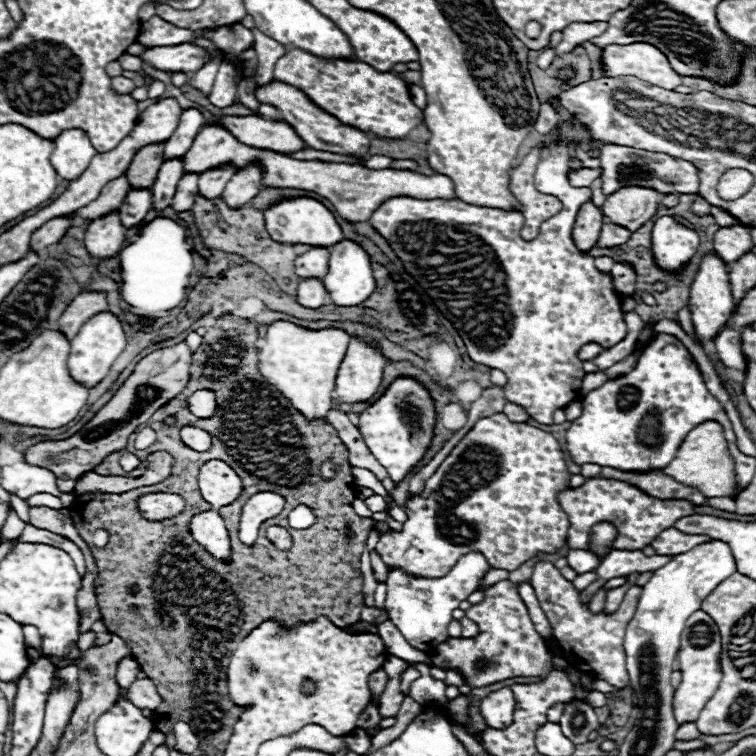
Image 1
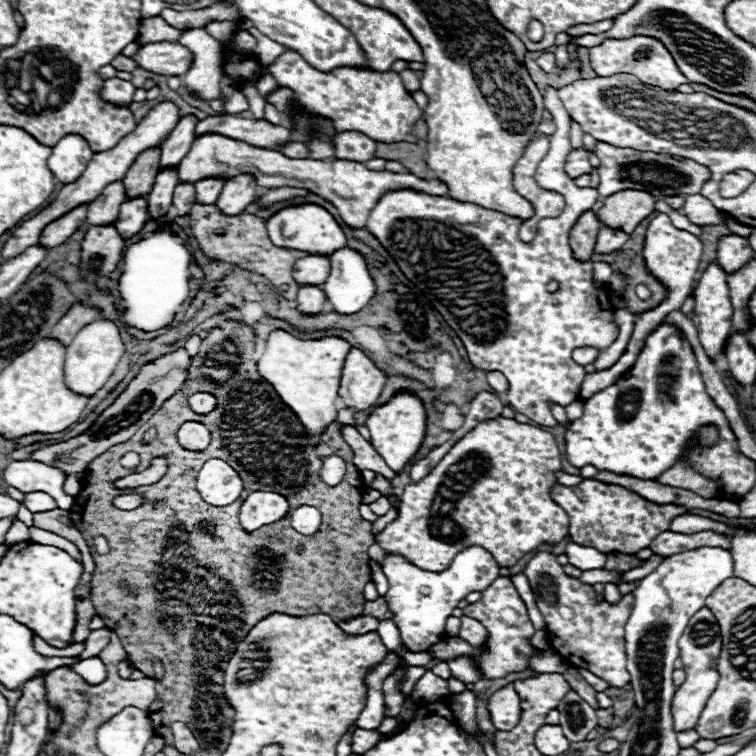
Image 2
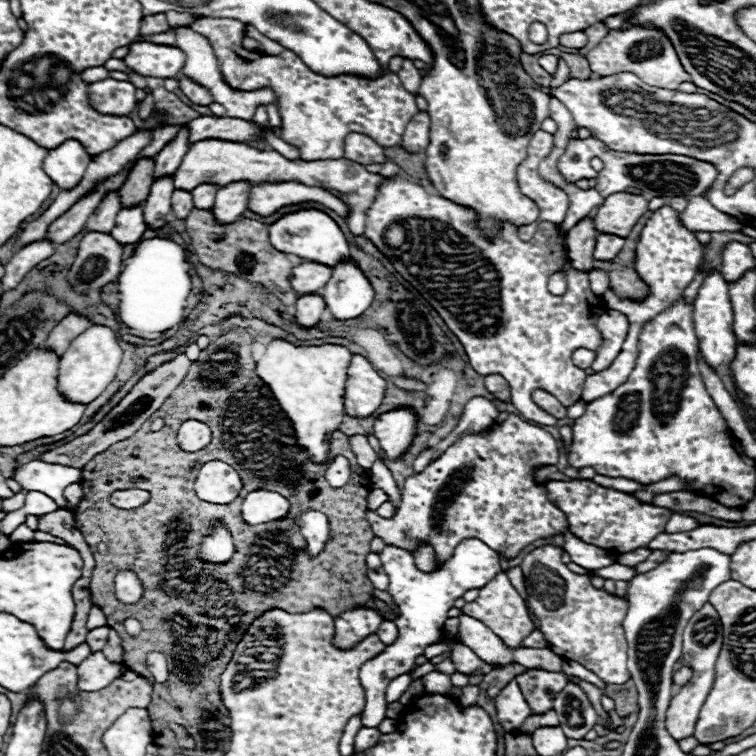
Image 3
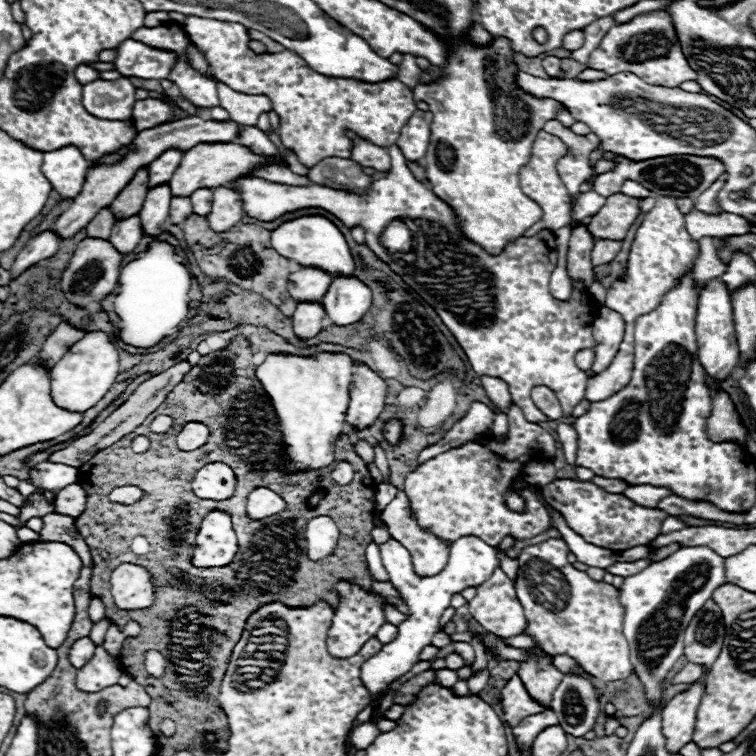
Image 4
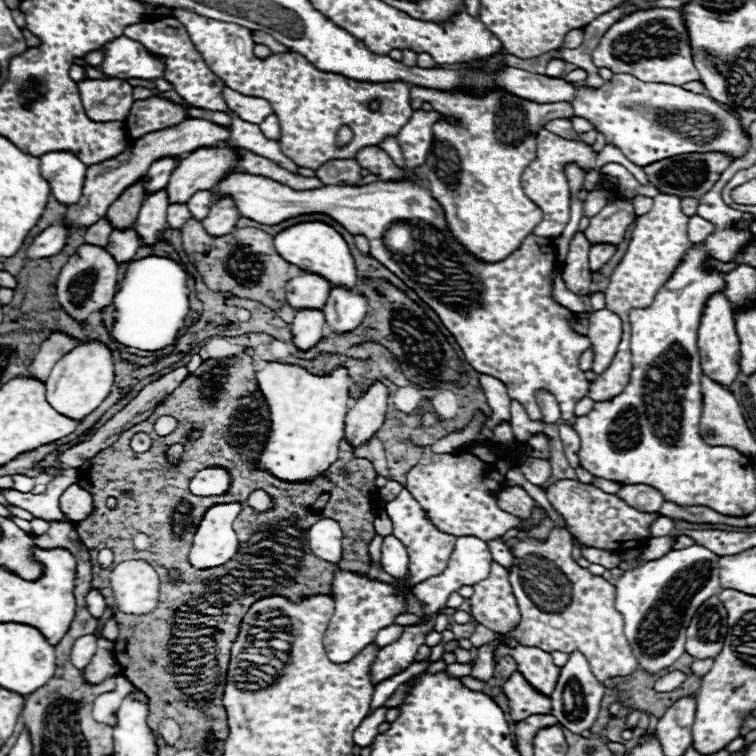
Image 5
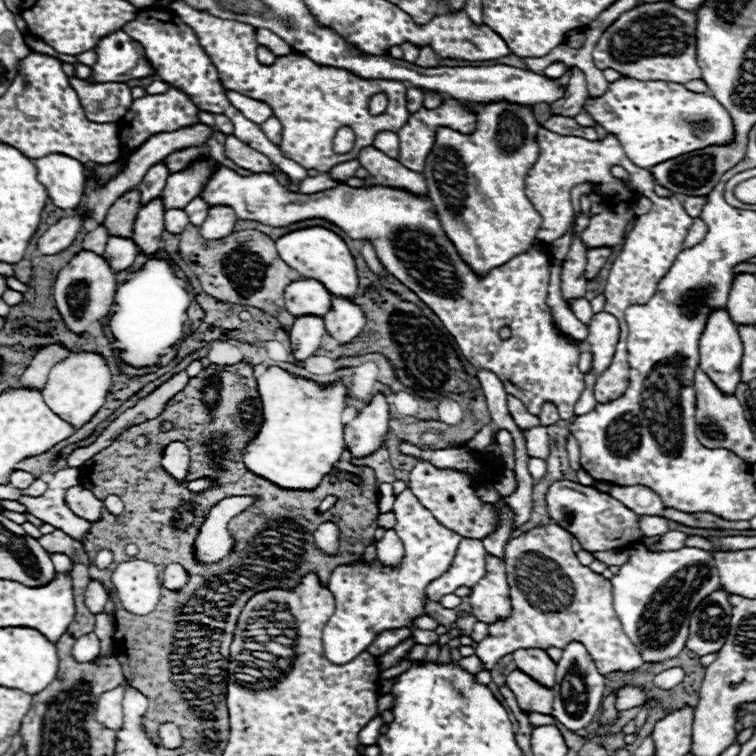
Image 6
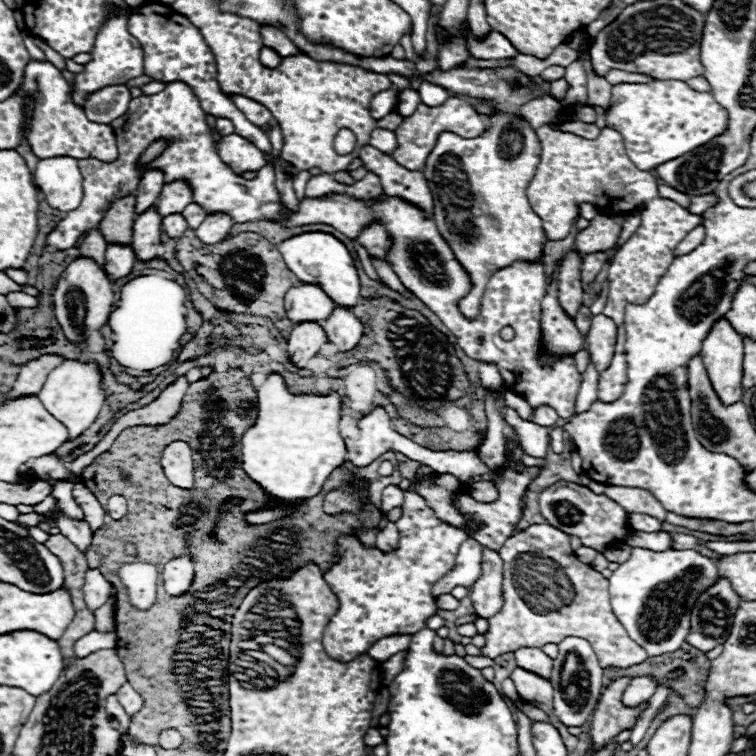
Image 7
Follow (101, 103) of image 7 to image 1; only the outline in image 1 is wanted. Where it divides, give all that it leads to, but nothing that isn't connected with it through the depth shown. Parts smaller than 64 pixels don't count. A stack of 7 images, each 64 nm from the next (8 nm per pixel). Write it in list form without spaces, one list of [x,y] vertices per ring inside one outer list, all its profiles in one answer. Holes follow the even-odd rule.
[[[116,76],[116,78],[112,78],[112,88],[114,88],[116,92],[120,92],[120,94],[130,94],[130,92],[136,88],[136,84],[134,84],[134,80],[130,80],[130,78]]]

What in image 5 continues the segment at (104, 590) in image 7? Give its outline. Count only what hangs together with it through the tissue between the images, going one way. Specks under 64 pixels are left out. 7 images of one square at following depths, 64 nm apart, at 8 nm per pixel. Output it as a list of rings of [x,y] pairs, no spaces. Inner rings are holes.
[[[90,590],[88,596],[86,596],[86,602],[88,602],[88,610],[94,618],[100,618],[104,614],[106,602],[104,602],[104,596],[98,590]]]

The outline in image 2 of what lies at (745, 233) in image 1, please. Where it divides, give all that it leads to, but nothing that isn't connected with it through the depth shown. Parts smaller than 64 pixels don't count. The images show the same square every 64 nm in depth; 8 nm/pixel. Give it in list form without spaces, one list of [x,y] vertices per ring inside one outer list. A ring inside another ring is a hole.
[[[726,234],[718,240],[718,262],[720,266],[730,274],[738,268],[742,268],[748,260],[752,260],[754,250],[750,248],[748,238],[738,234]]]

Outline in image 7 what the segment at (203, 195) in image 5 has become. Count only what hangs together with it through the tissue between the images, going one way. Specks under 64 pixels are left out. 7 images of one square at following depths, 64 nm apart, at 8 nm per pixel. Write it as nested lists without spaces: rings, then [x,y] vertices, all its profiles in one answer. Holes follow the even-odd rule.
[[[192,202],[190,206],[186,206],[182,214],[184,214],[184,218],[186,218],[186,222],[188,222],[188,226],[190,226],[190,228],[200,226],[200,224],[204,222],[204,218],[208,216],[208,212],[206,212],[200,204],[196,204],[196,202]]]

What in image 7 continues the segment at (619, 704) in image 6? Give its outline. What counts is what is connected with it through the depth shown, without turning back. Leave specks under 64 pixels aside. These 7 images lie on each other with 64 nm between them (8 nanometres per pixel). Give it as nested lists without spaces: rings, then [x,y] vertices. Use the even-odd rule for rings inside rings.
[[[634,678],[622,694],[624,706],[640,706],[656,692],[656,680],[652,678]]]

